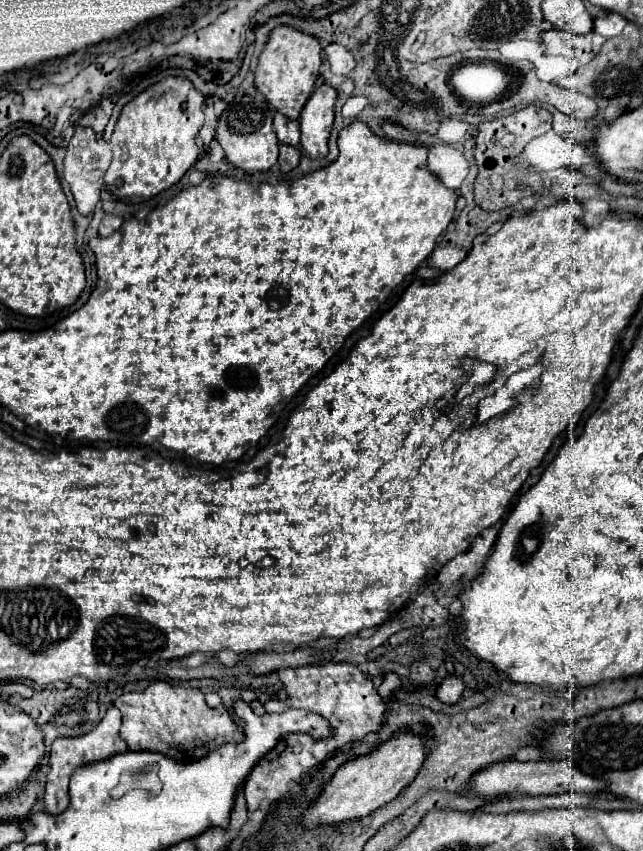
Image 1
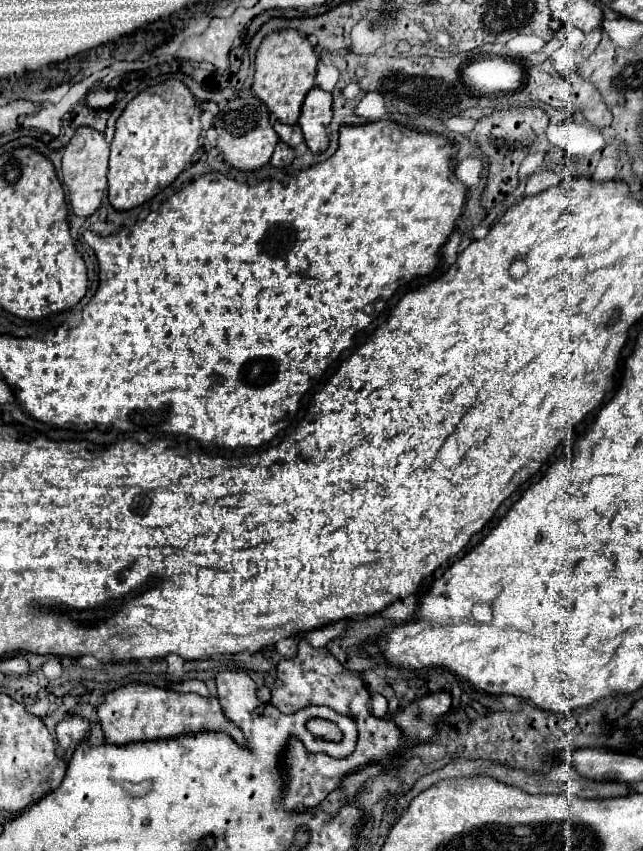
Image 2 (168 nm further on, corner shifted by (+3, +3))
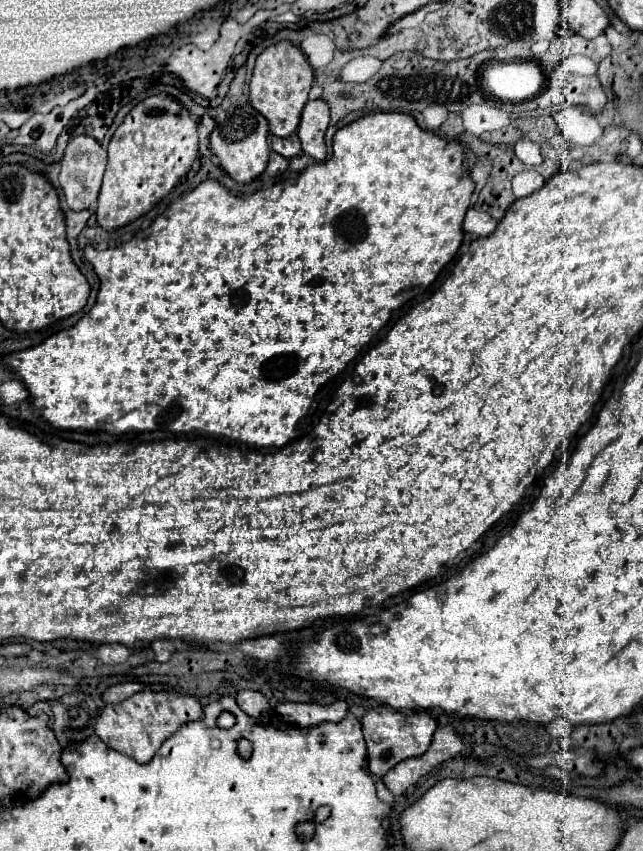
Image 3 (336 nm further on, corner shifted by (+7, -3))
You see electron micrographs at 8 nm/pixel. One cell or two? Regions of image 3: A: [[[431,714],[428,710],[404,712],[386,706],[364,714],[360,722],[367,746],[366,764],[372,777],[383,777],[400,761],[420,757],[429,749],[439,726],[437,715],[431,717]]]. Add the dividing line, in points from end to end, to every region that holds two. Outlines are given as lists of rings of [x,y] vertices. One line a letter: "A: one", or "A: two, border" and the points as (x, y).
A: one

